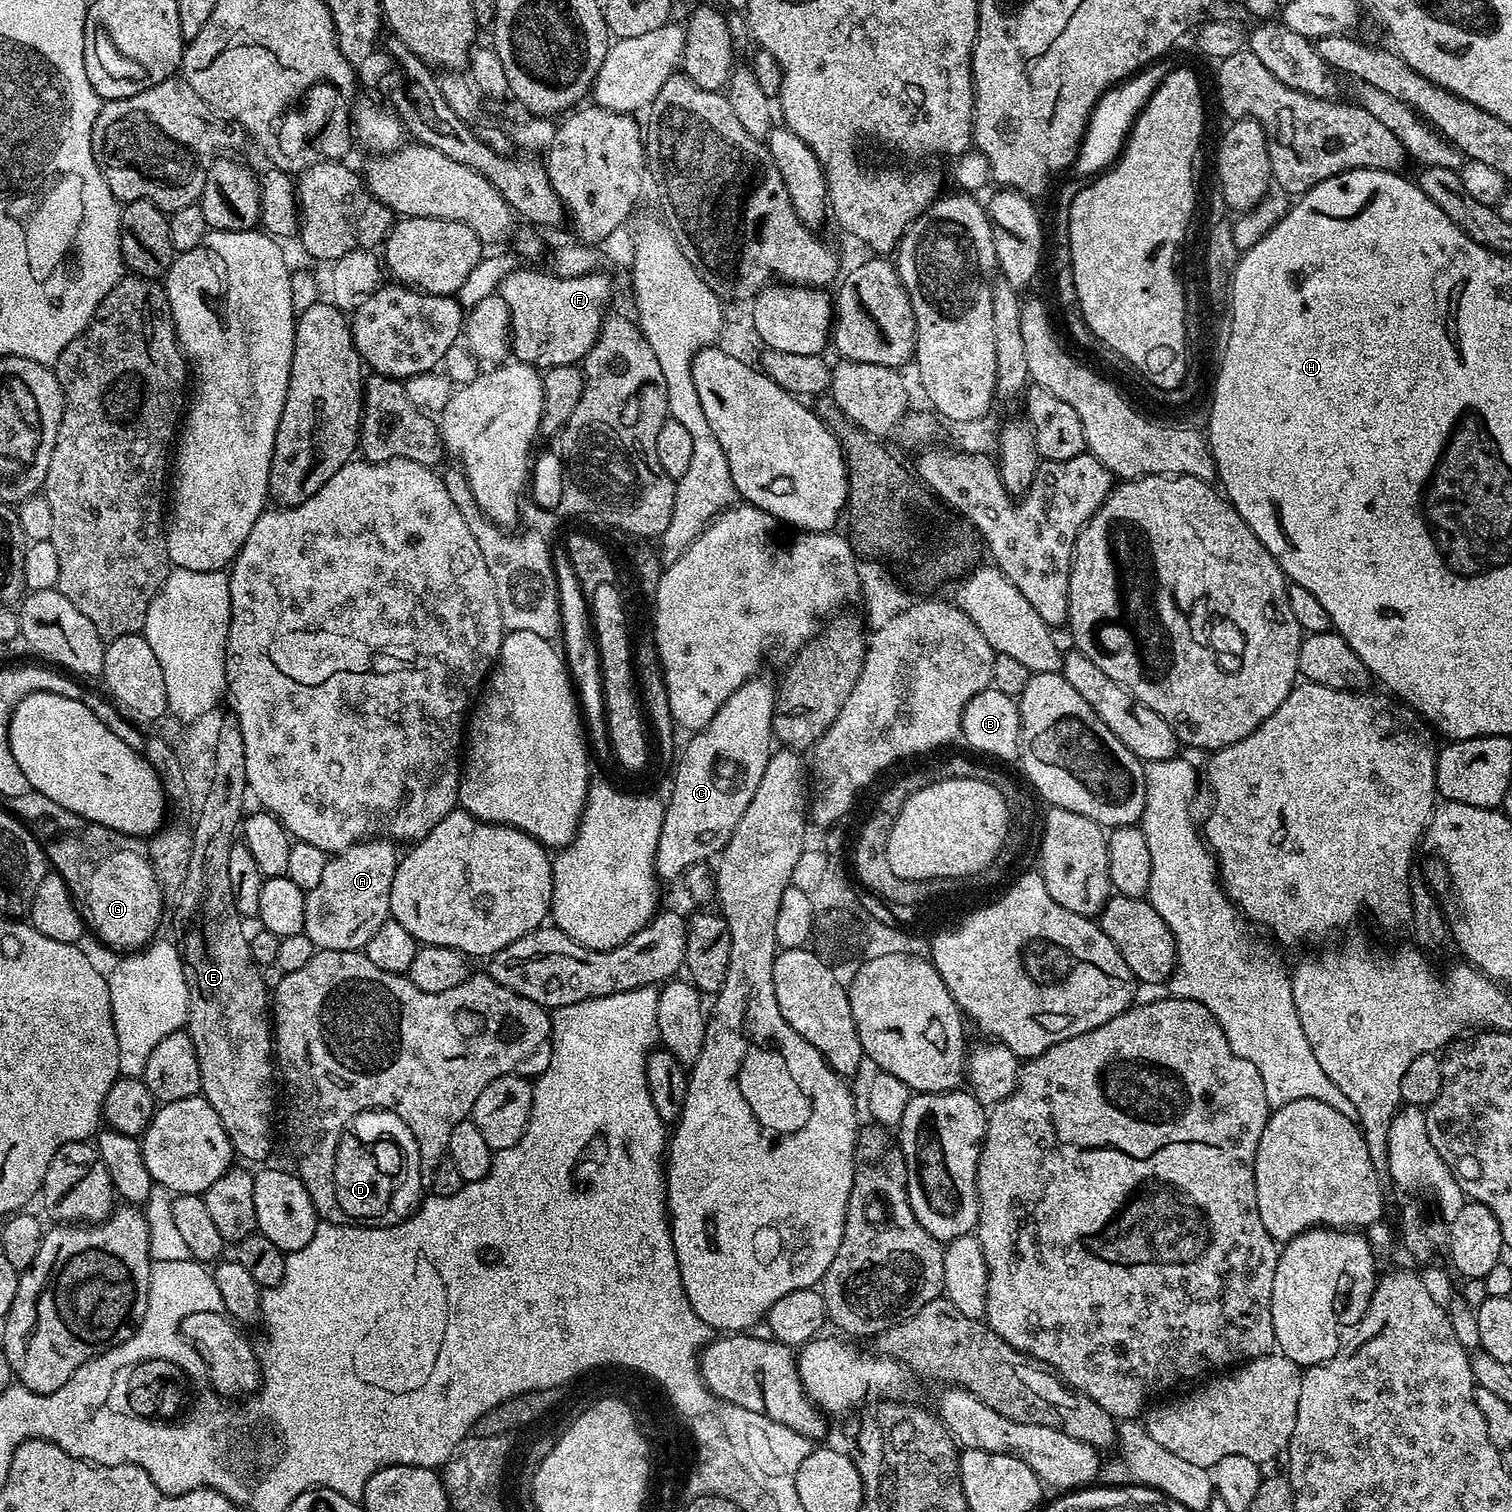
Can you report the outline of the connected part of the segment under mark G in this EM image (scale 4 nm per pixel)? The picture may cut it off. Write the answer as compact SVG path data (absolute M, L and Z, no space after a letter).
M88 824L71 834L60 834L46 844L46 855L51 871L54 871L66 882L73 900L76 902L76 908L80 911L80 919L84 921L84 927L89 933L93 932L104 944L109 944L112 948L132 948L131 950L140 950L153 939L152 936L160 928L160 919L164 916L164 899L166 893L162 889L159 879L156 877L155 870L152 869L152 863L148 860L147 845L139 838L134 836L122 835L121 832L111 832L109 828L102 827L101 824Z

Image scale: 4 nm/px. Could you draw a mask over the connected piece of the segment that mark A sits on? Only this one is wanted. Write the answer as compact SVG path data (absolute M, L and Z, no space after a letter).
M365 839L329 859L318 886L305 895L303 933L317 950L359 952L374 938L382 922L390 918L390 886L398 863L398 851L384 840Z

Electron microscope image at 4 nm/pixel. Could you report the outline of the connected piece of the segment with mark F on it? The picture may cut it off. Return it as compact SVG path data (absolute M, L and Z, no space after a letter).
M517 266L500 280L498 293L509 307L511 355L537 370L579 365L605 322L604 303L612 296L612 280L600 270L585 276L557 276L532 267L536 266Z

